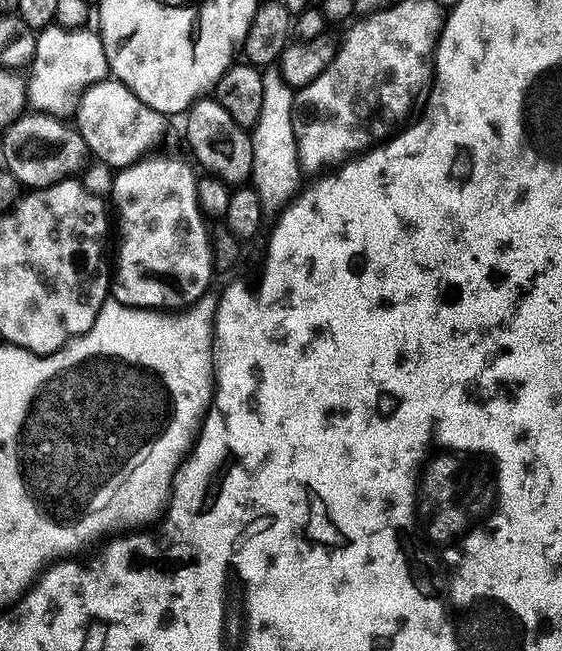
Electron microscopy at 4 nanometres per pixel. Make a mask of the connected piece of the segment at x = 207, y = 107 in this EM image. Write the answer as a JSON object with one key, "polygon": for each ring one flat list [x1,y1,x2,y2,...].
{"polygon":[[201,98,188,109,188,121,184,124,184,136,188,139,188,148,192,151,191,159,201,164,203,171,216,177,227,186,244,186,252,179,252,137,249,129,238,126,230,114,215,98]]}

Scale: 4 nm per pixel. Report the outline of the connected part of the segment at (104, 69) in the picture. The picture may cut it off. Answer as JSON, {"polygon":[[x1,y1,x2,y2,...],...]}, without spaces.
{"polygon":[[82,28,39,29,36,37,36,49,27,73,28,108,42,112,46,116,68,118,80,105,80,95,90,86,109,79,110,73,106,62,106,50,100,41,99,31,88,32]]}

